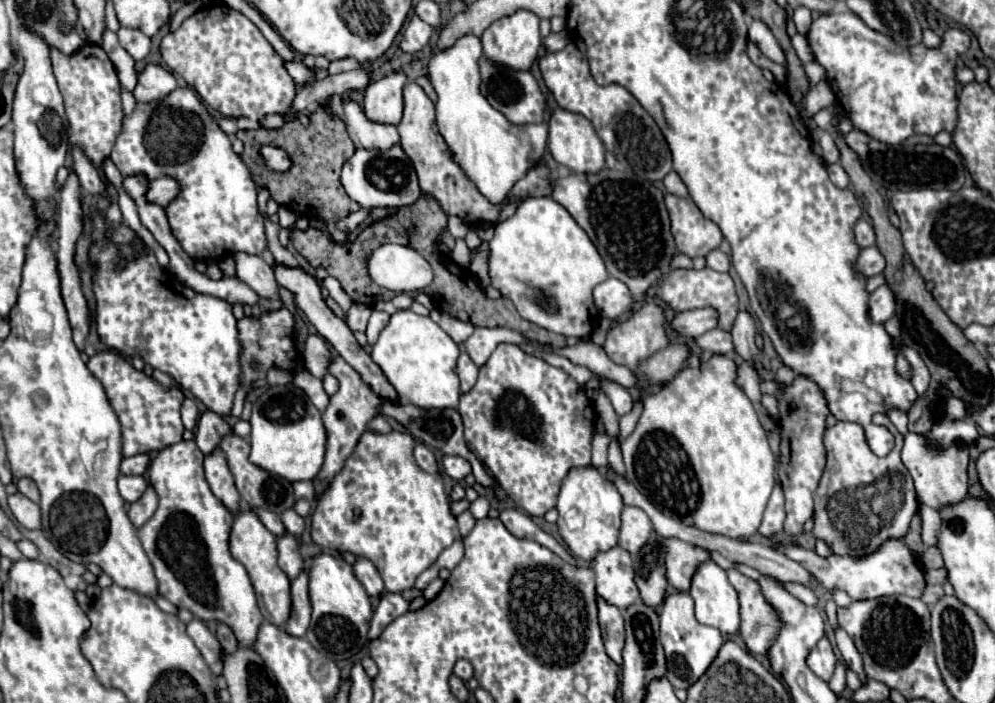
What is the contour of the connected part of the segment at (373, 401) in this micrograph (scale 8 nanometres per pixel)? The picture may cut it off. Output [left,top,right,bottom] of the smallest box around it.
[315,356,383,494]

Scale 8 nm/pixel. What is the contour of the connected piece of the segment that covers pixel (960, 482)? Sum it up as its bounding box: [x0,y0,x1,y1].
[901,434,969,508]

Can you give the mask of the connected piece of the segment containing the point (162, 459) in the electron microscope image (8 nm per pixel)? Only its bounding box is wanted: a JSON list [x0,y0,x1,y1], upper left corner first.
[137,440,263,648]

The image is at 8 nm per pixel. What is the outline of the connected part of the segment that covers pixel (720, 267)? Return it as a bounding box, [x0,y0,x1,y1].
[705,250,731,272]

